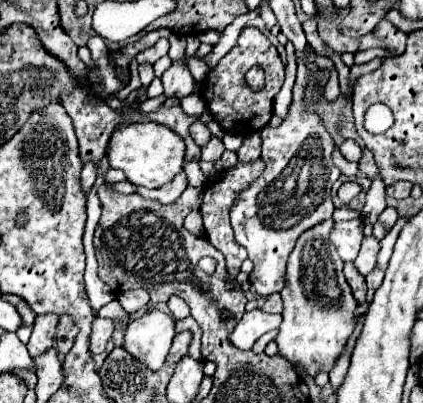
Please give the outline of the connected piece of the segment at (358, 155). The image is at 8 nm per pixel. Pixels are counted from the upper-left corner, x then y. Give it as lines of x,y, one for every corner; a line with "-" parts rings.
347,139
341,144
340,151
342,155
351,162
359,162
363,155
360,146
351,139

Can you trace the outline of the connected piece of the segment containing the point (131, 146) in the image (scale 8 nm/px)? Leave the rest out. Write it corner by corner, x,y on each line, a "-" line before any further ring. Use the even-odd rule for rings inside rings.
135,122
117,128
111,134
107,146
109,166
123,170
131,184
145,188
161,188
163,184
171,182
173,176
177,176
183,170
183,154
185,154
183,140
167,126
155,122

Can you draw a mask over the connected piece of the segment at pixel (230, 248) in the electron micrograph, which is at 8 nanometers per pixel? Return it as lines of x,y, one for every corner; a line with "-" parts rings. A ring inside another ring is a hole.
255,160
255,162
237,162
233,168
225,170
221,174
221,178
217,182
213,182
211,186
205,188
203,192
203,202
201,202
201,216
203,216
203,226
205,226
205,234
209,238
209,242
225,256
225,264
227,264
227,272
231,278
235,278
241,270
241,262
247,258
247,250
235,242
233,236
233,228
229,222
227,212
231,210
231,200
235,200
235,192
241,192
243,188
247,188
247,184
251,184
251,180
255,180
255,176
259,176
259,172
263,172
263,160

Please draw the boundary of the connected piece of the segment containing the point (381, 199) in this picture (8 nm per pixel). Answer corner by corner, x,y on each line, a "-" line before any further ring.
378,174
367,192
367,200
365,200
365,206
361,210
363,224
375,224
379,214
385,210
385,187
383,179

